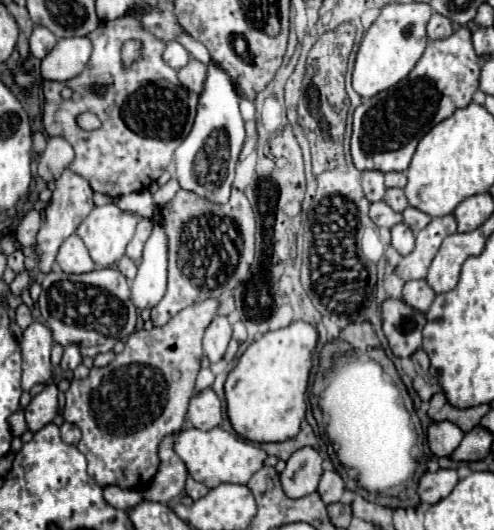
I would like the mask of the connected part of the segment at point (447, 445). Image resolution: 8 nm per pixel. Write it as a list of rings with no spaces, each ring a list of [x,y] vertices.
[[[450,421],[432,423],[428,427],[428,445],[436,457],[450,457],[452,451],[460,445],[462,437],[464,433]]]

